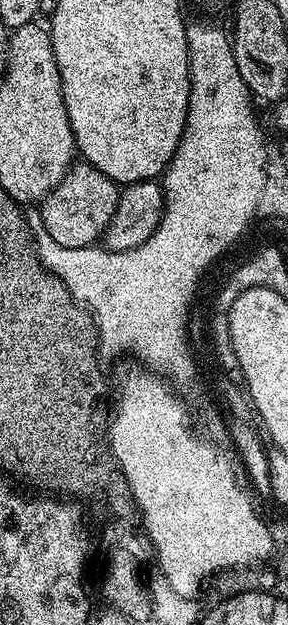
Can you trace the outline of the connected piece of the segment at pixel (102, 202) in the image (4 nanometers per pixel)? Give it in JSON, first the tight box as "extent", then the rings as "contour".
{"extent":[41,163,119,250],"contour":[[[75,163],[66,171],[65,178],[41,201],[42,228],[47,238],[59,244],[62,250],[83,250],[93,240],[101,241],[106,227],[112,222],[112,214],[116,214],[119,191],[119,185],[91,164]]]}

